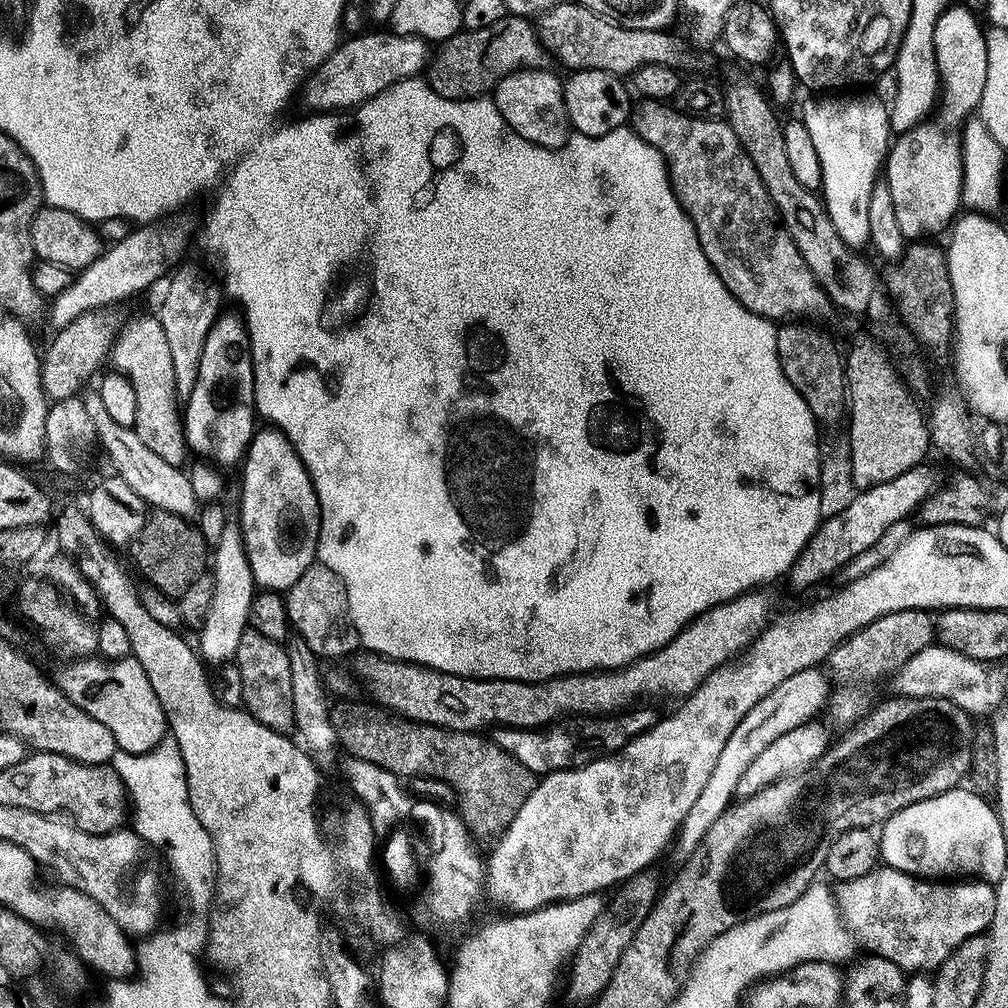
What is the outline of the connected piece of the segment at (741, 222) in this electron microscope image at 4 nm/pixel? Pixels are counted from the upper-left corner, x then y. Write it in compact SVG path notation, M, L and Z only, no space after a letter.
M644 98L630 113L630 127L638 138L642 138L644 145L658 150L668 169L671 195L676 197L681 210L690 218L702 254L706 254L710 266L735 300L746 306L746 310L773 322L823 314L830 301L817 284L814 274L810 274L810 266L806 266L802 254L798 254L798 246L794 246L790 234L780 223L758 170L751 164L726 119L690 117L669 103Z

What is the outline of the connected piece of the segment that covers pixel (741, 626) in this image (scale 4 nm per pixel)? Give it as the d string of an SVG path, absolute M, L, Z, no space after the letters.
M749 590L734 600L715 604L701 616L689 620L688 626L668 644L615 670L554 676L543 682L480 680L476 676L455 676L365 651L364 656L355 657L356 672L381 709L455 732L479 733L493 726L543 728L561 718L611 716L643 701L640 700L643 696L689 696L714 669L743 652L770 620L768 600L760 592L763 591Z

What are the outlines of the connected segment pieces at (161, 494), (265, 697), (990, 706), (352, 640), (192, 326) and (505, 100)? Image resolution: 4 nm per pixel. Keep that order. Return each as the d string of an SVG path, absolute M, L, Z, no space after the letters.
M110 414L100 416L100 420L96 420L94 440L108 455L112 463L111 471L120 476L122 482L126 482L126 486L130 486L130 490L134 490L134 494L138 494L138 498L142 498L149 509L170 511L185 518L197 515L198 501L189 473L183 467L166 462L166 458L158 458L158 454L154 454L154 450L149 450L142 443L142 438L138 438L135 427L118 426Z
M247 627L236 647L234 663L238 674L242 674L243 707L246 711L270 730L291 733L294 728L294 686L287 647Z
M939 642L927 644L922 650L911 656L907 662L892 673L890 685L892 692L898 696L933 696L946 698L954 702L963 712L973 717L987 717L995 713L1001 704L1005 703L1004 676L999 667L989 666L983 660L971 660L953 648L945 648Z
M313 562L294 582L294 586L286 593L288 602L288 619L291 627L300 631L299 639L318 658L324 656L332 660L335 656L344 656L347 652L355 653L358 648L356 628L352 624L352 611L346 594L346 586L334 570L326 565Z
M180 268L176 273L171 273L172 281L160 300L158 315L162 322L162 331L166 334L166 343L170 346L170 358L174 362L174 382L176 395L187 398L194 382L198 378L198 358L210 330L213 320L218 315L218 307L212 302L212 292L200 280L192 277L188 268Z
M544 66L521 68L518 72L503 76L495 86L494 99L504 123L526 138L526 142L534 142L543 148L560 148L570 135L564 86L561 77L546 69Z

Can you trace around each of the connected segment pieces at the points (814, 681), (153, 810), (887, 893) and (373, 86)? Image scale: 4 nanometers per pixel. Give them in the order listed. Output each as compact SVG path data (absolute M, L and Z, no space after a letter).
M819 667L798 670L798 674L790 674L786 682L778 682L770 694L758 701L743 716L742 721L734 728L730 738L722 748L722 753L718 756L718 761L714 764L706 785L702 792L694 800L694 805L690 806L686 818L683 819L677 834L674 838L674 848L676 844L676 854L680 860L688 858L689 854L697 848L698 842L705 836L706 830L717 821L718 817L724 813L735 797L739 778L742 778L743 771L758 758L762 751L774 742L774 738L780 738L786 734L786 730L792 730L798 725L811 721L819 710L825 707L830 695L830 680L827 675L820 673Z
M164 742L140 756L123 753L122 759L124 761L118 764L118 771L124 781L125 793L130 797L131 827L145 844L164 851L168 868L181 894L188 899L189 906L196 912L206 911L214 900L216 859L212 853L210 834L202 830L202 822L198 822L188 801L180 752L175 743Z
M877 866L865 876L843 881L835 889L834 901L848 931L868 947L869 953L894 962L905 972L930 972L967 939L991 928L996 890L980 879L984 878L933 882L896 868Z
M391 30L372 31L376 32L364 32L353 40L337 43L336 49L304 77L298 100L300 96L309 113L336 114L341 110L351 110L398 82L419 77L427 69L429 41Z

